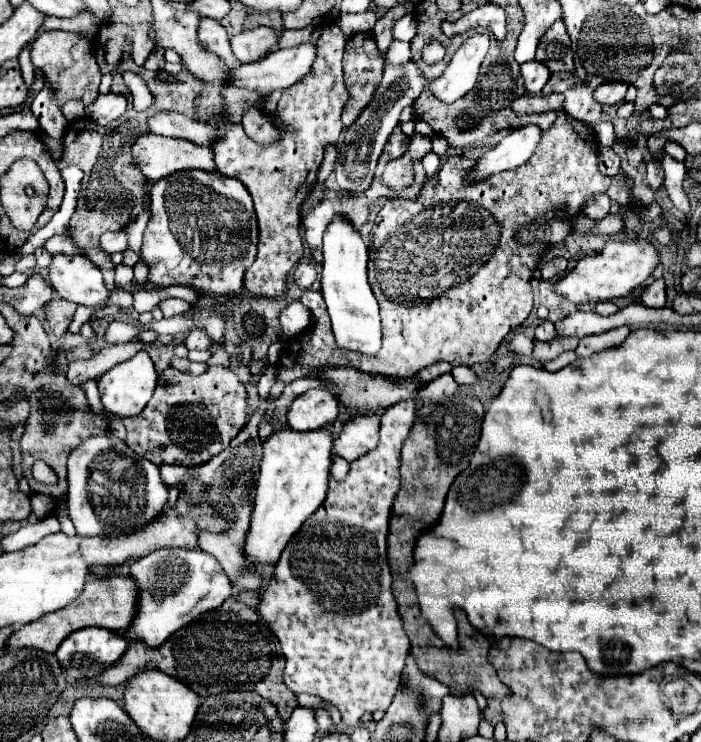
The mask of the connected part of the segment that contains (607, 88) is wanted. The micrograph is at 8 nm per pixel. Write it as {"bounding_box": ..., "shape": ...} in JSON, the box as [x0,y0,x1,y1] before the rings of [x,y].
{"bounding_box":[593,82,627,106],"shape":[[[613,82],[613,84],[603,84],[603,86],[599,86],[599,88],[593,92],[593,96],[595,96],[595,100],[601,102],[603,106],[617,106],[619,102],[623,102],[625,92],[627,92],[627,84]]]}

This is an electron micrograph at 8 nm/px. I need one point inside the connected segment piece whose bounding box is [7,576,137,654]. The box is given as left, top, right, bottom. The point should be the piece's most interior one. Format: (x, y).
(110, 603)

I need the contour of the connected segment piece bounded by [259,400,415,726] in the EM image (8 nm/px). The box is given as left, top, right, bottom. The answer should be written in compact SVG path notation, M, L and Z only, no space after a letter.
M403 400L397 402L395 406L391 406L389 410L383 412L381 416L381 440L377 444L375 450L367 452L365 456L357 458L351 462L349 466L349 474L343 482L337 482L335 478L329 478L329 490L327 490L327 498L325 502L317 508L315 514L311 514L307 518L307 522L303 522L301 530L289 540L287 548L283 550L279 562L275 564L275 572L261 596L259 602L259 614L265 618L265 622L271 626L273 634L277 636L281 650L285 654L287 666L285 666L285 684L289 686L289 690L293 690L295 694L313 694L319 696L323 700L327 700L329 704L333 704L343 718L343 724L347 726L355 726L359 722L359 718L365 712L375 712L375 710L387 710L389 702L393 700L393 694L397 692L397 686L401 686L401 670L405 668L405 658L409 656L409 638L403 632L403 624L401 618L397 614L397 602L391 594L391 574L389 574L389 564L387 564L387 520L391 514L391 506L393 506L393 498L397 496L399 490L399 452L401 452L401 444L407 438L411 426L415 422L415 400Z

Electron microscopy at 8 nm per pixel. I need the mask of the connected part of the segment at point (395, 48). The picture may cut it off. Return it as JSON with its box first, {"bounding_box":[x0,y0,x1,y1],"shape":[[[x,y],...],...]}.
{"bounding_box":[389,40,411,66],"shape":[[[393,40],[391,46],[389,46],[389,64],[393,66],[399,66],[403,62],[409,62],[411,60],[411,50],[409,50],[409,44],[401,42],[401,40]]]}

